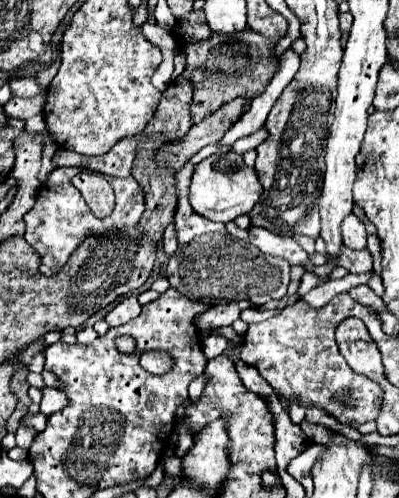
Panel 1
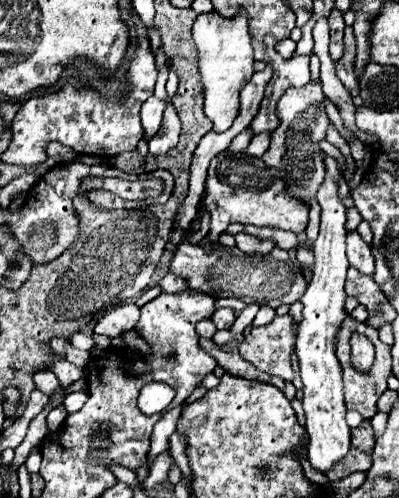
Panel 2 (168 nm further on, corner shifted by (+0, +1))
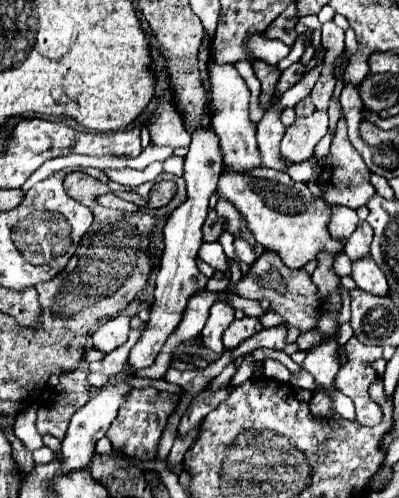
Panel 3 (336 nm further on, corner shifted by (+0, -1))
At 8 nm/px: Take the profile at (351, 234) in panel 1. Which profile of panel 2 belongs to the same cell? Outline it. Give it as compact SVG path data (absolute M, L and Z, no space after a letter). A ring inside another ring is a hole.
M351 232L347 236L347 260L353 268L357 268L359 272L365 272L367 276L373 276L375 272L375 264L373 264L373 256L371 256L371 248L367 246L367 242L359 236L359 232Z

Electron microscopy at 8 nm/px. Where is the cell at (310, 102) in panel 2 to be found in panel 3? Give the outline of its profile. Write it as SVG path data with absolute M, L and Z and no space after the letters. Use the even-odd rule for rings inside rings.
M303 98L301 102L295 104L295 114L297 114L299 118L307 118L307 116L311 116L313 112L315 112L315 106L313 106L311 98Z

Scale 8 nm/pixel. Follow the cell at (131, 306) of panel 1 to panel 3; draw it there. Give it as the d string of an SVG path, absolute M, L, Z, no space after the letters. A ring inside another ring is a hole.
M115 316L103 322L93 334L93 348L101 354L109 354L121 346L131 332L131 316Z

